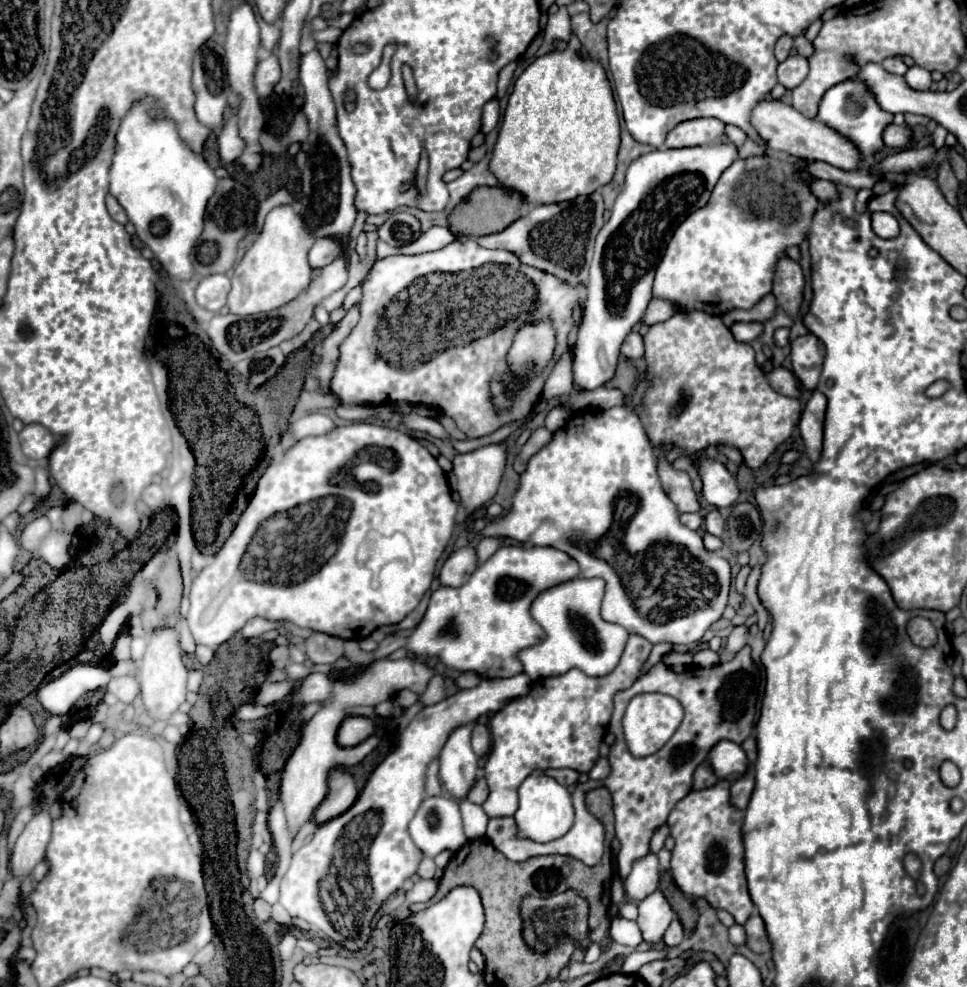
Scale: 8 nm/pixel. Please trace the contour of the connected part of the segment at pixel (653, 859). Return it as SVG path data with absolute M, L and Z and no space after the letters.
M648 853L646 857L634 861L632 871L622 883L622 889L630 901L638 903L658 889L658 881L660 881L658 857L654 853Z

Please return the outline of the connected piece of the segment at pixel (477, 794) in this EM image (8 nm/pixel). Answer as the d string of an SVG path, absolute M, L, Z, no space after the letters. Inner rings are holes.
M484 777L476 781L476 785L472 787L472 793L468 793L468 799L476 805L482 805L488 799L488 785L486 785Z

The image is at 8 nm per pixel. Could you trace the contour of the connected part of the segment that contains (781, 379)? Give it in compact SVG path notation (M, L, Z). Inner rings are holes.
M778 367L778 369L774 369L772 373L768 373L768 383L770 383L772 389L778 391L780 395L796 397L796 399L800 399L800 395L802 395L796 377L792 375L792 371L788 371L788 369L784 369L784 367Z

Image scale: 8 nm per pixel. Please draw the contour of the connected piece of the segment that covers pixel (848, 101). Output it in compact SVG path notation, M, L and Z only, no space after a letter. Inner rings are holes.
M848 79L848 81L842 81L842 83L830 87L820 101L816 119L826 123L830 129L840 133L842 137L850 139L856 145L856 149L860 151L860 157L862 157L860 163L866 163L884 147L882 133L892 123L892 115L886 113L884 109L880 109L880 105L876 105L876 99L872 97L872 93L868 93L868 89L856 79Z

